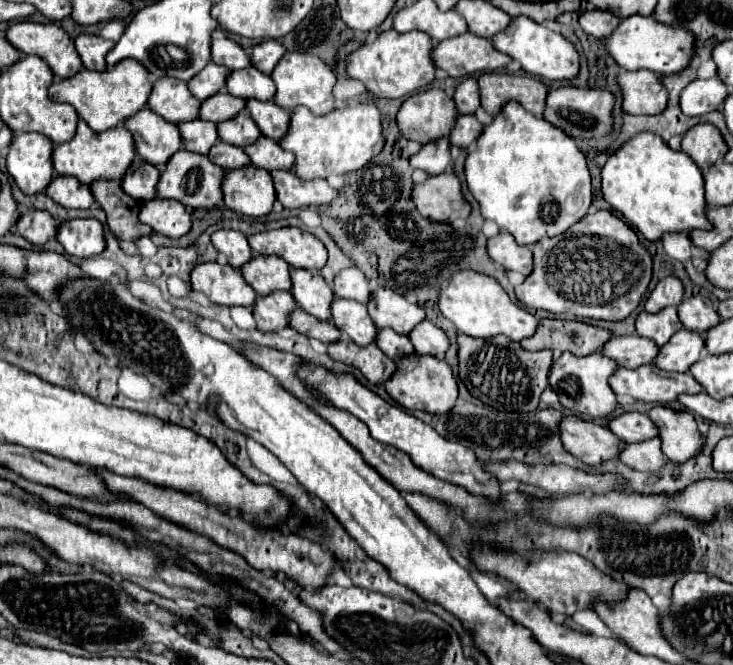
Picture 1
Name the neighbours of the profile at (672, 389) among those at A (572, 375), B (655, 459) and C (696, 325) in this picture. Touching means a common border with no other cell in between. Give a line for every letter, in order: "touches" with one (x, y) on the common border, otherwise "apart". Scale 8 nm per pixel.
A: touches (609, 382)
B: apart
C: apart

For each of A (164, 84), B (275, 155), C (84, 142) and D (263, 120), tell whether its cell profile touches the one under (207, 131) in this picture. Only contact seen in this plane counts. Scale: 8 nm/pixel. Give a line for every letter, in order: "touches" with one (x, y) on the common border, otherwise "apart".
A: touches (187, 120)
B: apart
C: apart
D: apart

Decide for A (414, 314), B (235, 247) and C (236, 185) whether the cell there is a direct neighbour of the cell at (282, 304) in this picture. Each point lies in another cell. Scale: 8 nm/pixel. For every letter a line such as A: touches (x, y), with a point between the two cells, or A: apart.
A: apart
B: apart
C: apart

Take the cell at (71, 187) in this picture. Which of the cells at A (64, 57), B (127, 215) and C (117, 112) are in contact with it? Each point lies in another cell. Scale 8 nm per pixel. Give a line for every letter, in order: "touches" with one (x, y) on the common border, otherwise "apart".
A: apart
B: touches (92, 195)
C: apart

